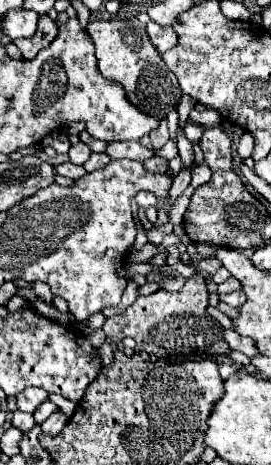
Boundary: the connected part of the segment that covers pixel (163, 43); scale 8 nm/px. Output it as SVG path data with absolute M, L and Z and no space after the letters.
M149 21L147 33L149 33L149 39L159 53L165 53L165 51L169 51L171 47L177 45L177 33L173 31L173 27L163 27L163 25Z

